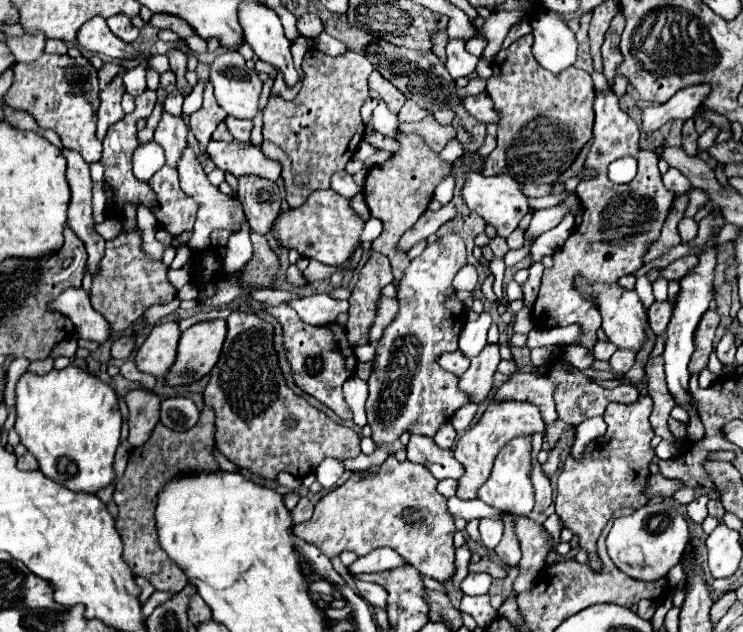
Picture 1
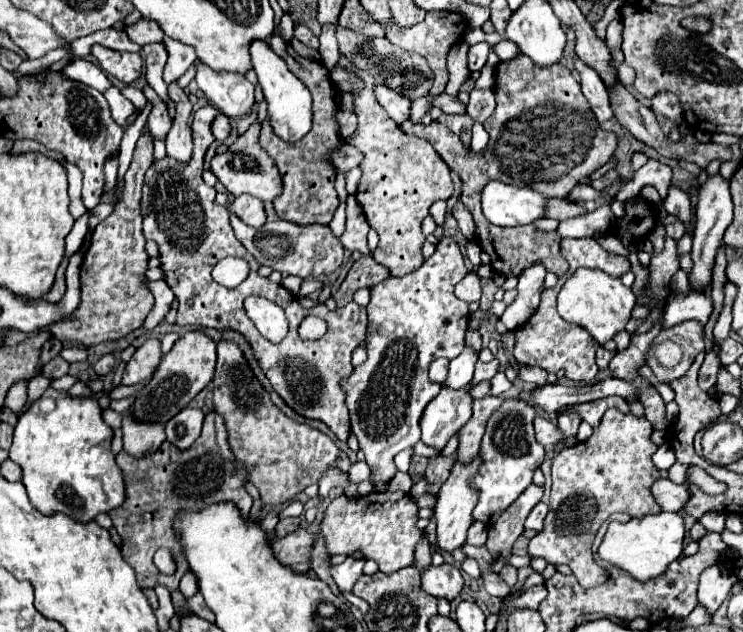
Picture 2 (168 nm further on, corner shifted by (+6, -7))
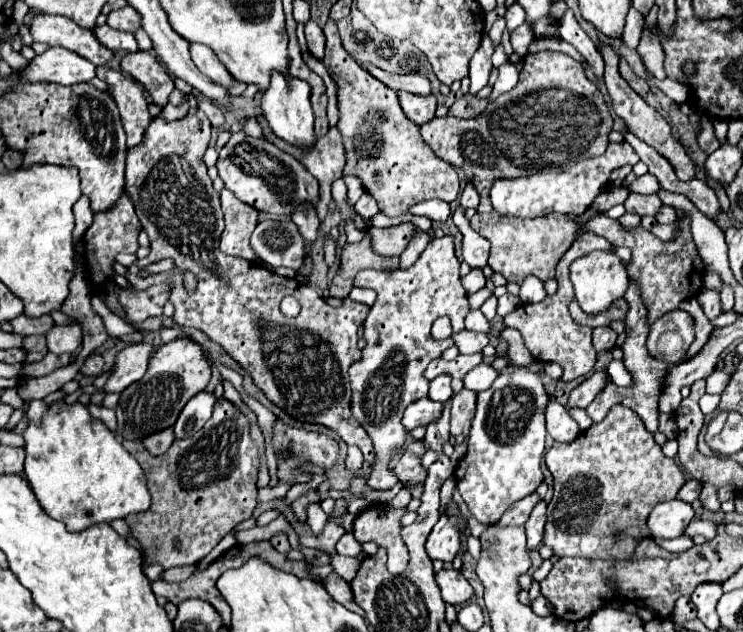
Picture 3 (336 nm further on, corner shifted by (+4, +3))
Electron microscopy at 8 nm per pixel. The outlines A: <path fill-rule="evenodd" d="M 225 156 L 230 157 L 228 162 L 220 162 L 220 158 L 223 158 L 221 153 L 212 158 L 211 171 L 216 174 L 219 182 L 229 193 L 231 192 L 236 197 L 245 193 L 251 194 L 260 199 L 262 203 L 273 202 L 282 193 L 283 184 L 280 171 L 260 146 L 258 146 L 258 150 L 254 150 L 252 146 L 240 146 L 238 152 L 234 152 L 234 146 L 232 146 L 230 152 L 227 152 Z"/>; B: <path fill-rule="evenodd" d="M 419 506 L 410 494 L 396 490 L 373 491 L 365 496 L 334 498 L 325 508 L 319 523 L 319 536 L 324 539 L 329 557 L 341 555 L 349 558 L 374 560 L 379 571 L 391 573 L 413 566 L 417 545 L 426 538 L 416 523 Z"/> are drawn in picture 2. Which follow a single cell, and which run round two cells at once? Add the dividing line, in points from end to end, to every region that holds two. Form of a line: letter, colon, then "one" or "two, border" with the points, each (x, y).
A: one
B: one

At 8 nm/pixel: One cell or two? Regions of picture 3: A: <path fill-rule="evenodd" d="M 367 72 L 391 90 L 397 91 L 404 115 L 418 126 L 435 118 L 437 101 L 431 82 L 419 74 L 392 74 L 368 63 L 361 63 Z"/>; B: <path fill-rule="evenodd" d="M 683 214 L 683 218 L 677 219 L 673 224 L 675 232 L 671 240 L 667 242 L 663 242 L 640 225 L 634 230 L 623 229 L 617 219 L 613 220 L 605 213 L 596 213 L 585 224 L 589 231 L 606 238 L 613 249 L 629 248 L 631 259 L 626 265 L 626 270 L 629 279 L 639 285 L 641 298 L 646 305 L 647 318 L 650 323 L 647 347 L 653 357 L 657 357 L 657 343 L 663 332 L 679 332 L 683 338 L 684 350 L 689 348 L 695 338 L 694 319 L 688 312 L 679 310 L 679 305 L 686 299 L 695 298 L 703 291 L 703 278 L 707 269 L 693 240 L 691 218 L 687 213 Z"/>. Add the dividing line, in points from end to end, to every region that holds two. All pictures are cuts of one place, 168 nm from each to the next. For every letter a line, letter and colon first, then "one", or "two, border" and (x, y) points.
A: two, border (397, 91), (410, 91), (421, 95), (432, 92)
B: two, border (678, 309), (674, 308), (664, 312), (650, 324)

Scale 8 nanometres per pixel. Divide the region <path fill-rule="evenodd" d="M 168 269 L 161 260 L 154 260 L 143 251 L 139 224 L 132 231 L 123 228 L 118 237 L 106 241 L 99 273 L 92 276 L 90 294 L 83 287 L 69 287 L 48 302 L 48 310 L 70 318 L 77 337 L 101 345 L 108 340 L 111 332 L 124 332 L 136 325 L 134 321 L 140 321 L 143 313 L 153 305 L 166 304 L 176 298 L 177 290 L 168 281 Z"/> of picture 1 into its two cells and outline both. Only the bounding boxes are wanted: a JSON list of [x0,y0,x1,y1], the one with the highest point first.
[[90,224,177,332],[48,287,110,345]]

